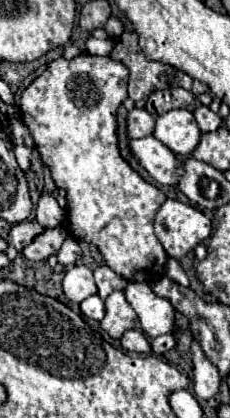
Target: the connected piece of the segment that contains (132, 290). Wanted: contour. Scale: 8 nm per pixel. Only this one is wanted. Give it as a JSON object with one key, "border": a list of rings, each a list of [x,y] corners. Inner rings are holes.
{"border":[[[129,282],[125,288],[127,302],[133,306],[133,310],[139,316],[139,322],[143,326],[143,332],[149,338],[157,338],[171,332],[173,326],[173,306],[169,300],[159,298],[153,294],[151,286],[145,282]]]}

